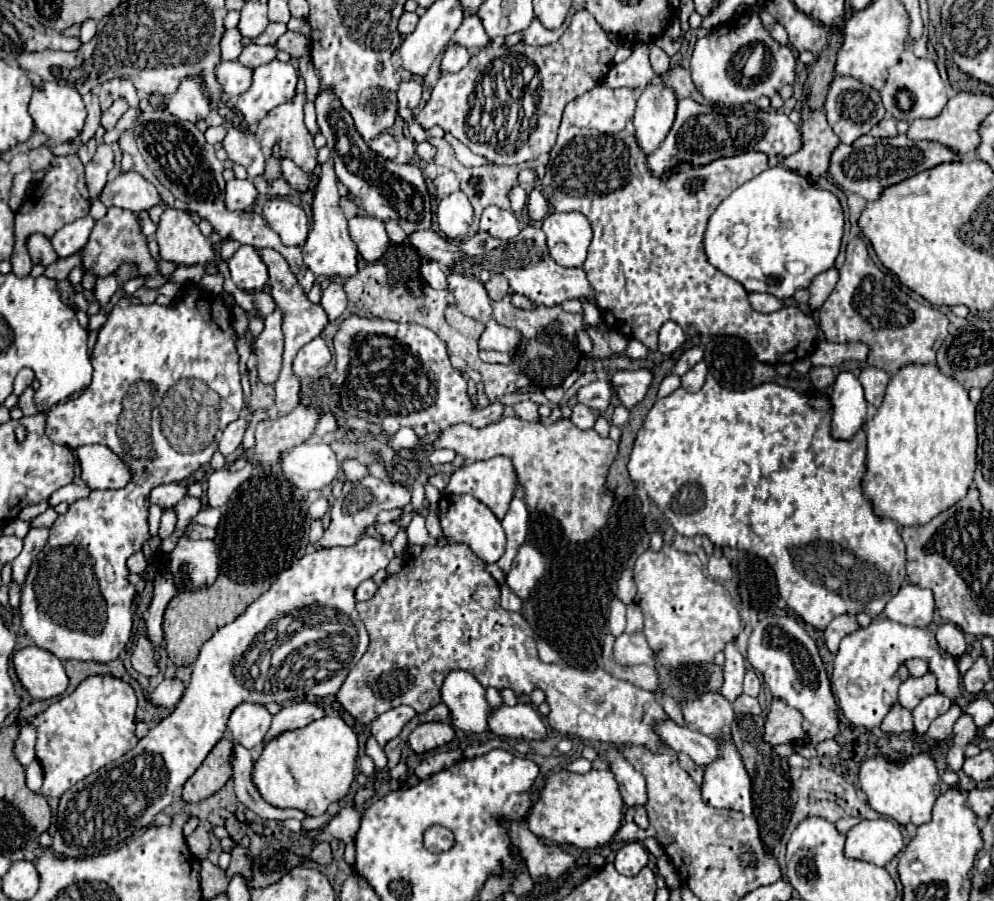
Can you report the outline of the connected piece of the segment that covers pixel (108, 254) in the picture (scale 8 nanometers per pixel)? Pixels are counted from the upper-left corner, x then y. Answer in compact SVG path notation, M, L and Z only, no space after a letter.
M110 207L108 213L106 213L106 217L100 219L100 221L96 221L96 225L92 229L92 235L90 235L90 239L88 239L86 247L84 247L84 263L82 263L82 269L84 271L92 271L96 277L104 277L104 275L116 273L116 269L124 261L136 263L138 269L140 269L140 275L150 275L150 279L146 281L146 287L158 289L158 287L162 287L166 283L164 277L158 273L158 267L156 267L154 257L148 251L146 237L140 231L138 215L134 211L128 211L128 209Z

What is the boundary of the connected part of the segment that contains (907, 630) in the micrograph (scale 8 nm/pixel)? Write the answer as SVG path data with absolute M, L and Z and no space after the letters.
M874 617L868 627L858 627L840 641L840 649L834 657L832 691L834 697L838 699L844 717L850 723L866 729L878 727L882 723L890 707L898 701L898 687L902 683L898 677L898 667L915 656L928 659L930 671L938 677L938 691L942 695L946 695L960 709L968 707L968 699L964 691L960 691L960 673L956 661L938 647L936 629L938 623L934 621L928 627L920 629L920 627L904 627L884 617Z

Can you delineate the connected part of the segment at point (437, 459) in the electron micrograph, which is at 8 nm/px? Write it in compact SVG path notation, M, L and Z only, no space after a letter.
M439 449L439 450L434 450L430 454L428 459L433 465L439 465L439 464L452 462L455 456L456 456L456 453L454 453L454 451L452 450Z

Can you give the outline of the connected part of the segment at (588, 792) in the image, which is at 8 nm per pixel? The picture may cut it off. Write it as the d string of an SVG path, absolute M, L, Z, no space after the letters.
M562 769L546 779L538 801L532 807L532 815L528 815L528 827L534 835L556 845L598 849L616 835L622 823L622 813L624 805L612 771L592 769L590 773L580 775Z

